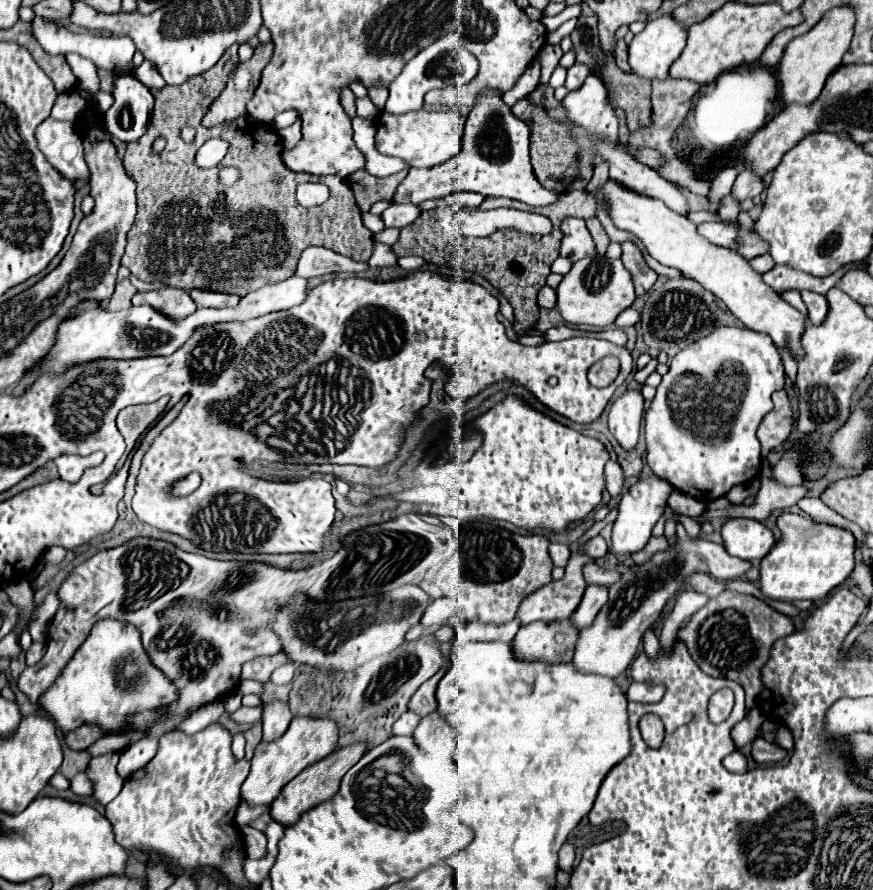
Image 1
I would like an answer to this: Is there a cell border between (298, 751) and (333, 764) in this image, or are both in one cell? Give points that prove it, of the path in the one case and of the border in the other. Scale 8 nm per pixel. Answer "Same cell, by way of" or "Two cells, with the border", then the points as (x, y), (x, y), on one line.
Two cells, with the border (283, 788), (304, 769), (311, 767), (314, 763), (318, 763), (318, 761), (333, 753), (337, 748)

